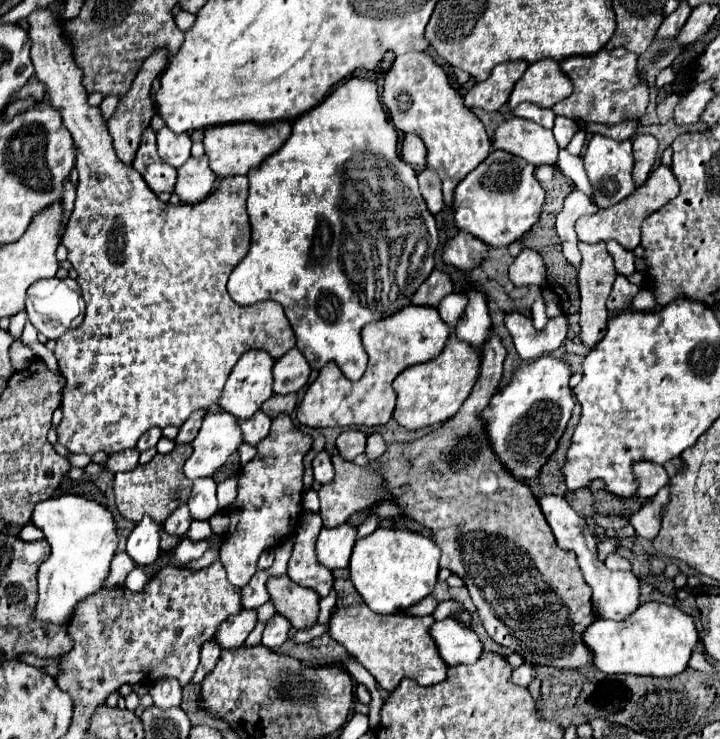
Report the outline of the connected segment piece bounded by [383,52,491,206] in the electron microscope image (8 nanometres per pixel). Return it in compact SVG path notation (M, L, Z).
M401 54L385 74L383 104L389 110L397 130L421 136L427 146L427 166L435 168L443 182L443 200L449 206L453 190L485 156L491 152L491 140L481 120L463 104L459 92L449 84L445 70L429 54Z

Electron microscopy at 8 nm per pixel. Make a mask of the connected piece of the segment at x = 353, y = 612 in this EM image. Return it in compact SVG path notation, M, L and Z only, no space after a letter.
M335 580L333 588L337 592L337 608L329 622L329 636L339 642L357 662L361 662L381 688L393 692L401 678L417 680L421 686L443 682L447 676L447 664L441 660L437 646L429 636L429 626L435 622L433 616L379 616L363 604L363 598L359 592L355 592L349 580Z

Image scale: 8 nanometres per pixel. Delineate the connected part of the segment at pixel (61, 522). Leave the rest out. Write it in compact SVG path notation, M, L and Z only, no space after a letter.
M63 494L51 500L43 500L35 506L31 522L45 532L45 540L51 546L51 556L39 566L39 602L35 608L35 618L41 622L53 622L53 624L63 624L71 620L73 608L79 600L83 600L89 594L95 594L103 588L103 580L109 574L109 564L115 556L117 548L117 532L115 532L115 522L113 516L107 508L93 500L85 500L83 496L75 494Z

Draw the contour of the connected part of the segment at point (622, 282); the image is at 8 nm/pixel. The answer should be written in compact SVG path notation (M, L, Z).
M617 276L615 284L613 284L613 292L607 300L607 308L609 312L621 312L627 310L631 306L631 300L635 298L635 294L639 292L639 286L631 284L625 276Z

